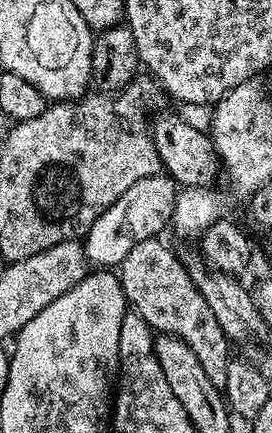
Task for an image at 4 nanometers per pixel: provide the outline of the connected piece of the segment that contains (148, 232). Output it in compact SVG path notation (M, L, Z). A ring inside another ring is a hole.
M162 171L132 183L132 187L129 187L124 195L120 195L116 203L106 208L86 231L84 244L87 260L93 266L104 269L116 267L138 243L155 240L161 234L158 232L165 225L171 224L179 192L174 178Z

